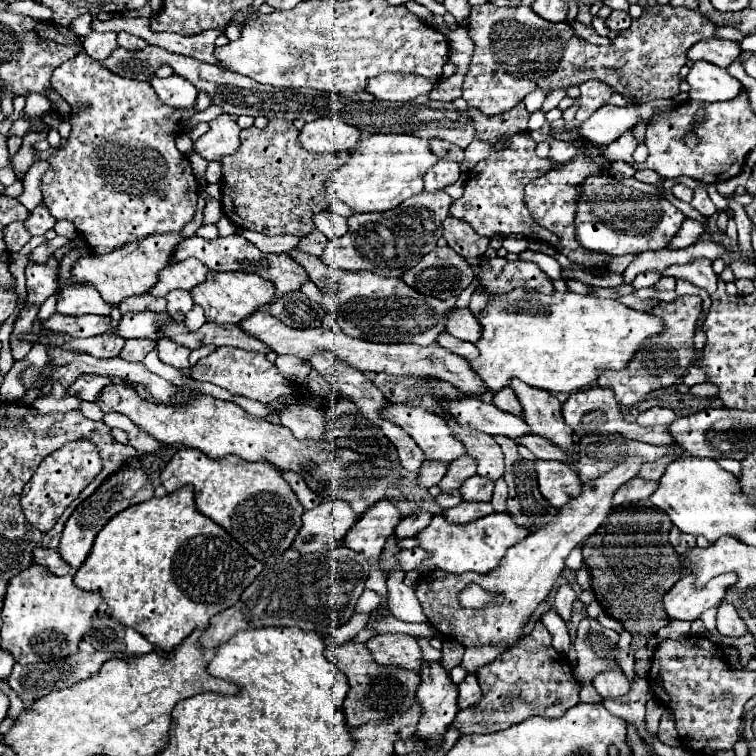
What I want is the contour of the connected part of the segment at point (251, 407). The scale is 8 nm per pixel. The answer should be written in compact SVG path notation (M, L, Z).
M232 395L232 401L234 403L240 403L250 415L254 417L266 417L270 411L266 409L266 405L258 403L258 401L252 401L252 399L246 399L246 397L238 397L238 395Z

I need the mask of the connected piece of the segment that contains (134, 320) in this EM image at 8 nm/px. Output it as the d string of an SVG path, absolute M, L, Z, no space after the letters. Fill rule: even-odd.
M138 313L138 315L124 315L118 327L118 335L124 339L130 337L146 337L158 341L162 335L158 333L158 323L168 321L170 315L154 315L154 313Z

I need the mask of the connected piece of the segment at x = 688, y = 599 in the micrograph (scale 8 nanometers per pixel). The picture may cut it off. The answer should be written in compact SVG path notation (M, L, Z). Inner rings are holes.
M736 573L718 575L704 587L694 585L694 575L684 575L664 597L664 609L670 619L698 619L706 609L720 605L728 587L738 581Z

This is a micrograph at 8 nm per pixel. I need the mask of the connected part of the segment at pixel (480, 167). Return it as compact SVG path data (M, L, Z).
M520 133L520 149L506 149L506 155L494 161L480 161L466 183L464 195L452 203L452 215L466 221L482 237L508 237L522 235L528 239L540 239L550 245L558 245L554 233L538 227L530 219L530 211L524 205L524 175L540 175L540 157L534 157L534 141L526 133Z

